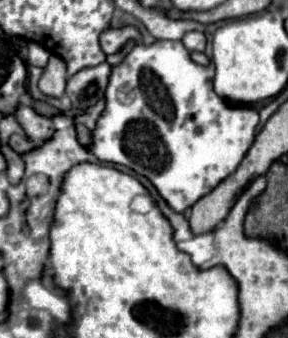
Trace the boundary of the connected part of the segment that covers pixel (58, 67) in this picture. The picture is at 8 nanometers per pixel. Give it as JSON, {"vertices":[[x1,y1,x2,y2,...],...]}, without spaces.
{"vertices":[[51,55,51,57,49,57,49,63,45,65,43,75,41,75,41,79,39,79,39,89,41,89,45,95,61,97,61,95,65,93,65,83,67,83,67,71,65,71,63,59]]}

